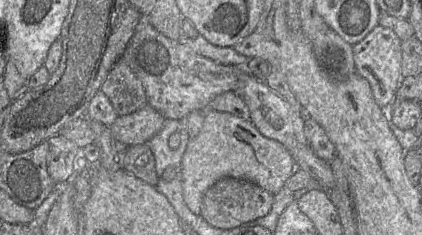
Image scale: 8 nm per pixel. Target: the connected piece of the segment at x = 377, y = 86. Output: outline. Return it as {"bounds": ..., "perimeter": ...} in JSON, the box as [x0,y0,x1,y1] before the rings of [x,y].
{"bounds":[352,24,402,108],"perimeter":[[[378,24],[363,40],[352,45],[356,73],[369,82],[374,100],[381,108],[390,108],[402,80],[401,42],[394,31]]]}

